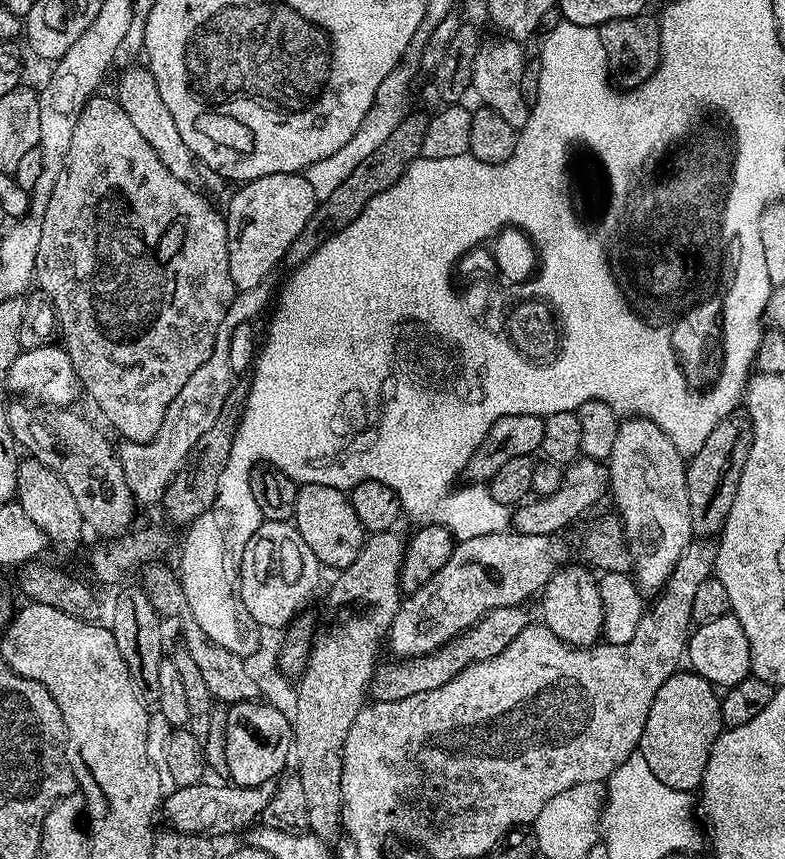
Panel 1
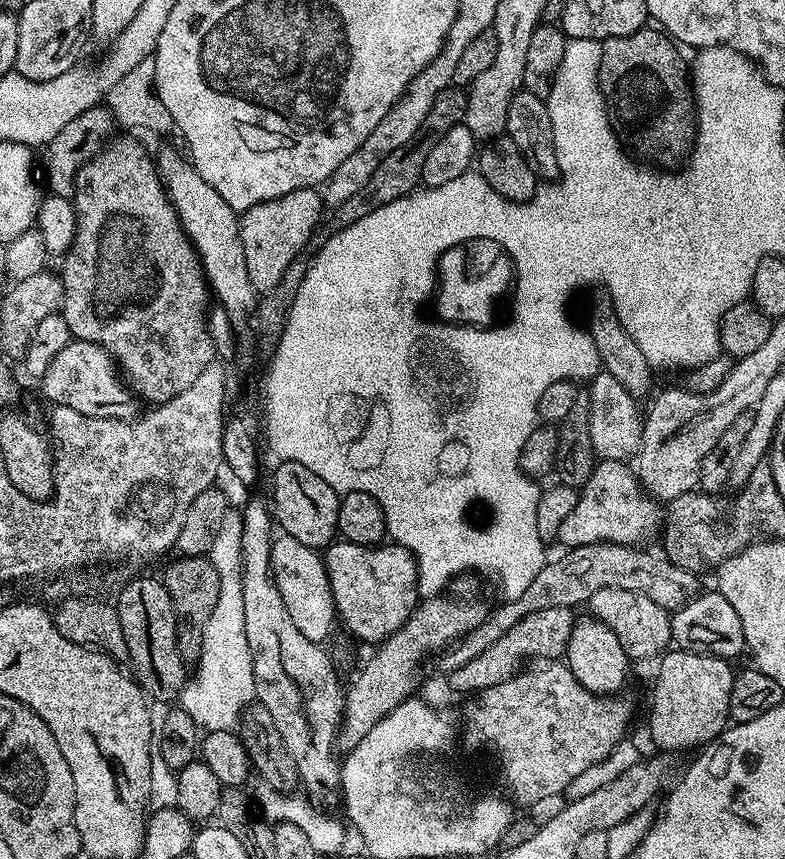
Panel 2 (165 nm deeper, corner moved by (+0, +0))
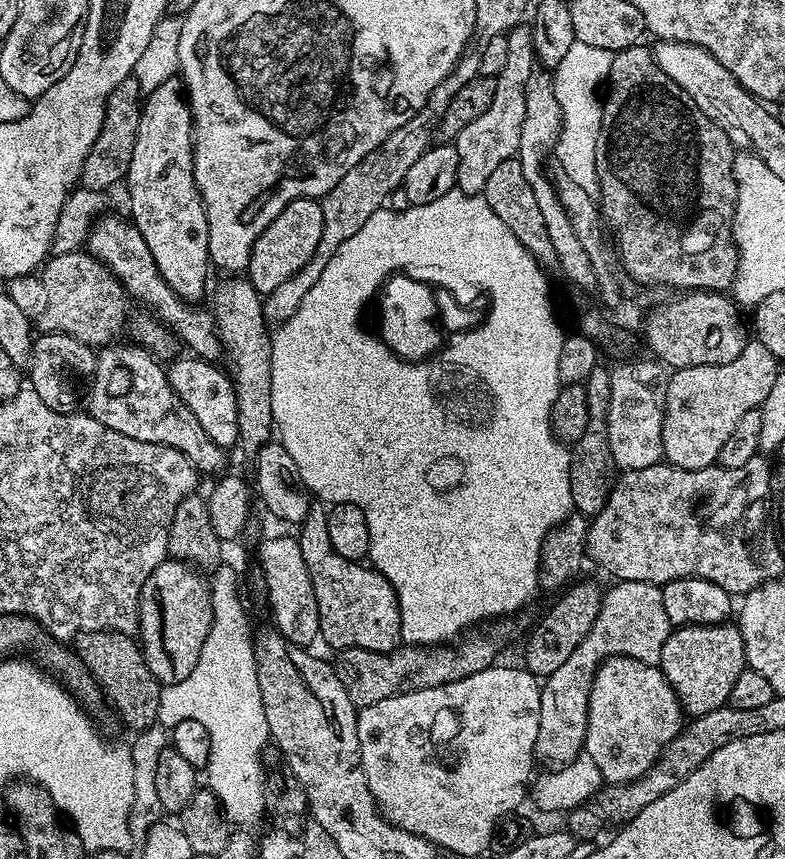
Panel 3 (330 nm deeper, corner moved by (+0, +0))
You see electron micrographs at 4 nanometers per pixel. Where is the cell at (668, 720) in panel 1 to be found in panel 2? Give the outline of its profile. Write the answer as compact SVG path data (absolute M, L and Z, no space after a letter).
M668 650L659 657L656 685L652 688L652 709L648 712L648 732L666 751L684 746L699 749L716 739L729 727L730 686L734 668L731 663L710 654Z

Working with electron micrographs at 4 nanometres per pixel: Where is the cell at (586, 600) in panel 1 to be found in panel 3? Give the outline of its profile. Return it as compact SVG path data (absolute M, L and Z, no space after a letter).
M611 656L597 666L590 686L584 752L594 760L605 785L629 784L642 778L685 724L680 700L657 665Z

